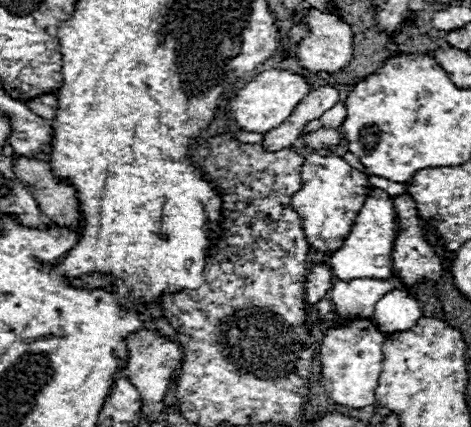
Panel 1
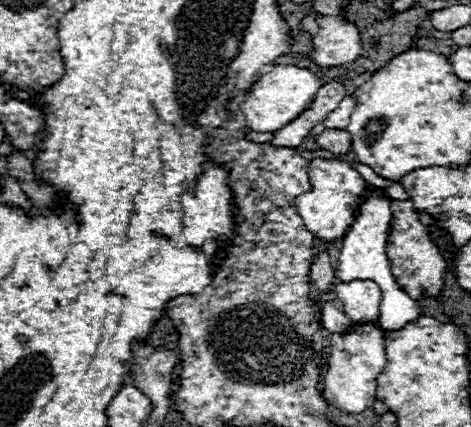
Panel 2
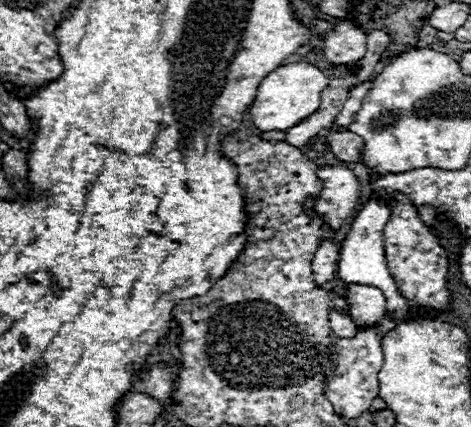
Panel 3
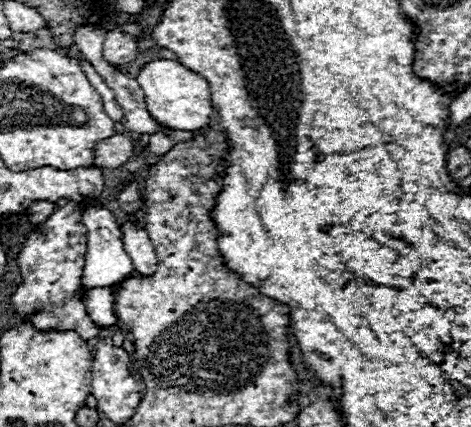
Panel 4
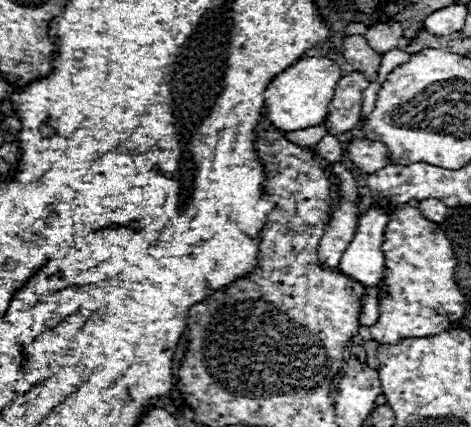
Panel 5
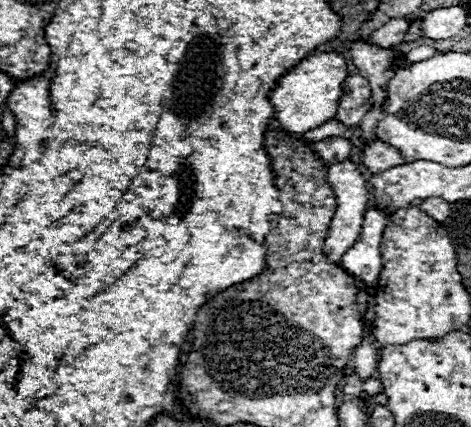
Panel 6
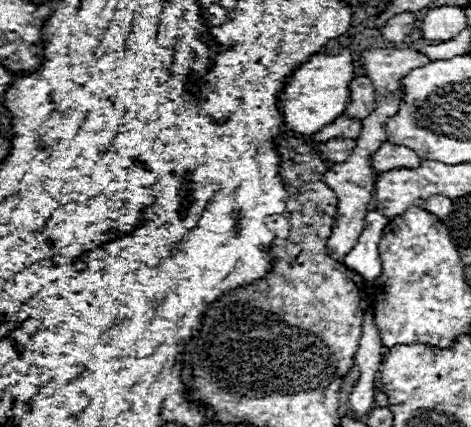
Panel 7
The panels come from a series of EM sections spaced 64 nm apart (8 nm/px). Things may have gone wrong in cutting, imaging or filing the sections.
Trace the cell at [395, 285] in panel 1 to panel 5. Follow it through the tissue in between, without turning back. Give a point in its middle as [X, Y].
[370, 306]

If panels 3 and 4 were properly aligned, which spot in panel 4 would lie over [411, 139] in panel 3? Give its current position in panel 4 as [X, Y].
[59, 139]

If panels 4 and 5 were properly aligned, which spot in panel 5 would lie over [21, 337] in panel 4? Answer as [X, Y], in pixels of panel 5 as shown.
[449, 337]

